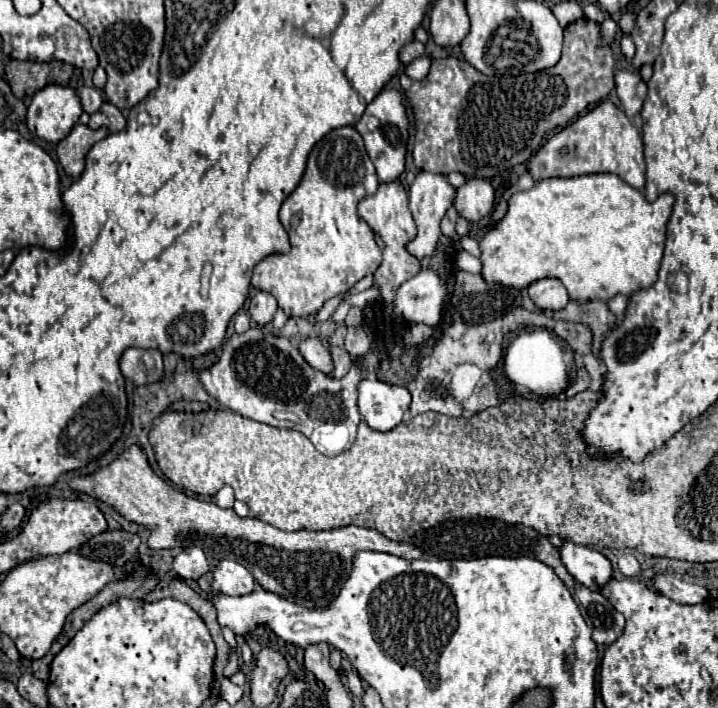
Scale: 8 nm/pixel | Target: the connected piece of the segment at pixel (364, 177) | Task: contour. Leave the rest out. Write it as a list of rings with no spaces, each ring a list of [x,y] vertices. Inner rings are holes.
[[[354,126],[336,128],[330,134],[326,134],[320,142],[316,142],[308,156],[306,172],[300,184],[280,208],[280,222],[290,236],[292,248],[284,256],[272,254],[260,264],[256,264],[252,272],[252,286],[256,290],[272,294],[278,300],[278,306],[286,312],[286,316],[306,318],[316,314],[322,308],[322,304],[332,296],[346,292],[360,278],[374,274],[374,270],[382,262],[382,252],[374,240],[372,228],[356,214],[356,206],[362,198],[374,194],[378,190],[378,184],[380,182],[376,182],[374,164],[370,162],[364,148],[364,140]]]

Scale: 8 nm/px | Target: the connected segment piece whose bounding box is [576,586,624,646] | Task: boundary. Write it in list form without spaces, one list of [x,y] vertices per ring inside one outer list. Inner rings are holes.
[[[576,586],[576,600],[586,624],[594,630],[596,644],[612,644],[624,630],[624,616],[600,592]]]

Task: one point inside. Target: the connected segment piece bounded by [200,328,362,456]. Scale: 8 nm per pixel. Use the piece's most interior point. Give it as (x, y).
(262, 377)

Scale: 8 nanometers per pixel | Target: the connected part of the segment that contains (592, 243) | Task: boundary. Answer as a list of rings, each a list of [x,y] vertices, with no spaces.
[[[592,174],[592,176],[574,176],[574,178],[546,178],[546,180],[538,182],[538,184],[534,184],[534,188],[530,188],[526,192],[514,194],[510,198],[508,214],[504,216],[504,220],[498,222],[492,230],[486,232],[484,240],[480,242],[480,250],[482,250],[480,260],[484,264],[482,276],[484,276],[486,282],[500,282],[500,284],[510,286],[510,288],[528,288],[532,282],[536,282],[540,278],[558,278],[566,286],[568,296],[572,300],[578,300],[578,302],[586,302],[586,300],[608,302],[616,294],[630,296],[636,290],[644,290],[644,288],[652,286],[656,282],[656,278],[658,278],[658,268],[660,268],[660,262],[662,262],[664,240],[666,240],[666,224],[668,224],[672,206],[674,206],[674,196],[672,194],[660,194],[654,202],[648,202],[646,196],[640,190],[628,186],[618,174]]]

